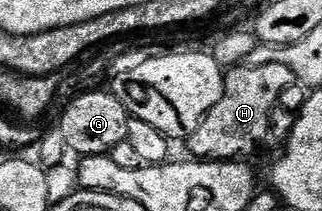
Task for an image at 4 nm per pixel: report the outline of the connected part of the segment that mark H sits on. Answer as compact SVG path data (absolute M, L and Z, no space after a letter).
M272 62L261 66L241 64L224 75L222 100L210 108L210 112L198 124L198 128L186 139L196 160L240 160L244 154L252 154L260 141L269 137L270 116L280 105L282 92L293 85L294 75L286 64Z

